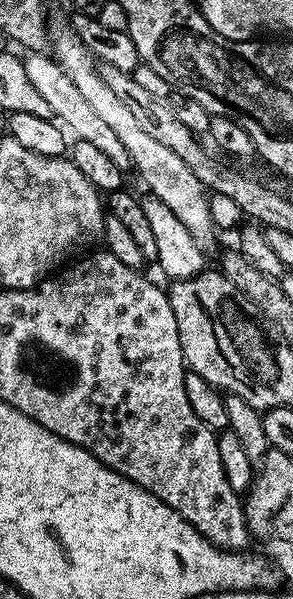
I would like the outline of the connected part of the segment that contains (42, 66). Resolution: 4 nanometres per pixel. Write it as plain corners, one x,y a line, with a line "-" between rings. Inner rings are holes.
27,51
22,56
22,60
30,83
37,89
37,93
41,93
43,100
49,104
49,109
53,109
55,119
75,139
89,141
97,149
106,153
117,165
117,169
121,169
124,173
130,172
132,166
129,149
125,149
125,145
121,145
117,133
113,133
113,129
109,129
109,124
101,121
101,116
86,103
85,97
78,91
77,85
73,85
73,81
69,81
65,69
61,69
59,62
43,51

